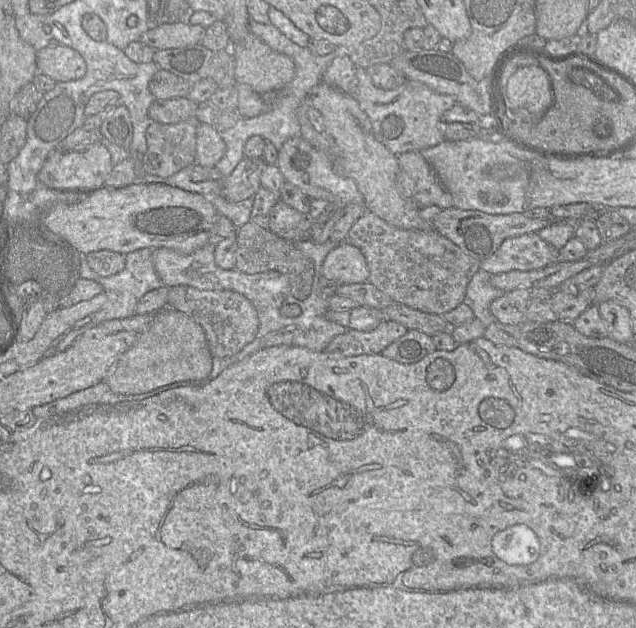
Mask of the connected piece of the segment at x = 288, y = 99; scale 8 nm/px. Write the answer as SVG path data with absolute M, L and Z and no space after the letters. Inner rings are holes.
M249 17L250 31L264 41L273 50L289 56L295 64L295 76L292 81L279 93L276 98L271 100L270 107L263 113L250 117L241 118L233 127L220 133L226 143L226 152L221 160L216 164L215 169L218 174L218 182L227 178L244 158L244 144L251 136L261 136L269 141L277 150L280 150L283 144L294 137L301 136L300 124L297 118L297 108L301 104L309 90L319 82L330 65L332 60L340 53L347 52L348 49L336 48L325 56L319 56L312 53L307 47L301 47L288 39L271 23L264 24L257 22Z

